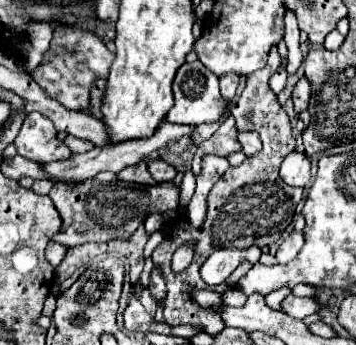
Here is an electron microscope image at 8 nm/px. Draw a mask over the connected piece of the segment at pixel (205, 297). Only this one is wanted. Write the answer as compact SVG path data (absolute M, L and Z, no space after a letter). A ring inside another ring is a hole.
M194 291L194 299L196 299L198 305L202 305L202 307L212 307L212 309L214 309L216 305L224 305L220 293L216 293L216 291Z

